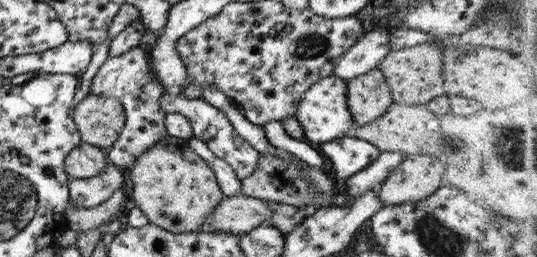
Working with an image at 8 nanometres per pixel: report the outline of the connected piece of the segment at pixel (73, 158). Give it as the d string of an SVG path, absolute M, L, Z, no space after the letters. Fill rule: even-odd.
M81 141L66 154L63 170L70 179L86 179L97 176L108 162L105 153L100 148Z

